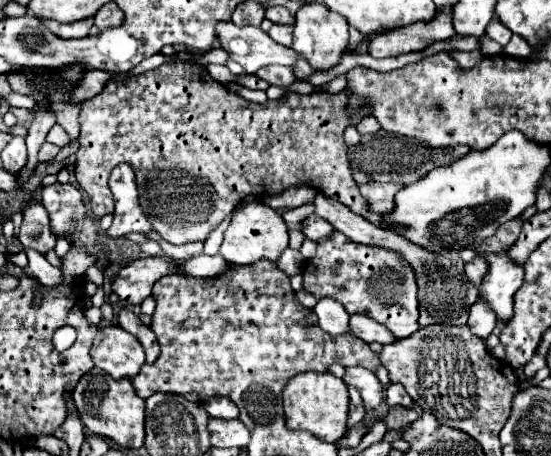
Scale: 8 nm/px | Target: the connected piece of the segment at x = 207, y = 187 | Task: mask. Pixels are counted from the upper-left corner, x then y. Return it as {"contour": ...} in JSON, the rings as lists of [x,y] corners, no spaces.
{"contour":[[[170,61],[144,75],[110,81],[100,95],[94,95],[82,105],[80,149],[76,153],[74,175],[90,195],[96,217],[114,211],[108,177],[118,163],[128,163],[136,173],[140,205],[146,217],[154,231],[172,245],[204,241],[246,195],[276,195],[296,185],[308,185],[318,193],[338,199],[374,225],[388,229],[388,225],[382,225],[380,215],[368,213],[366,201],[352,179],[346,155],[348,145],[342,137],[348,125],[356,125],[368,115],[368,109],[350,119],[346,111],[346,91],[336,95],[328,91],[316,91],[310,95],[288,91],[280,99],[264,105],[250,103],[240,95],[226,91],[226,87],[214,81],[202,65],[190,63],[192,61]]]}

